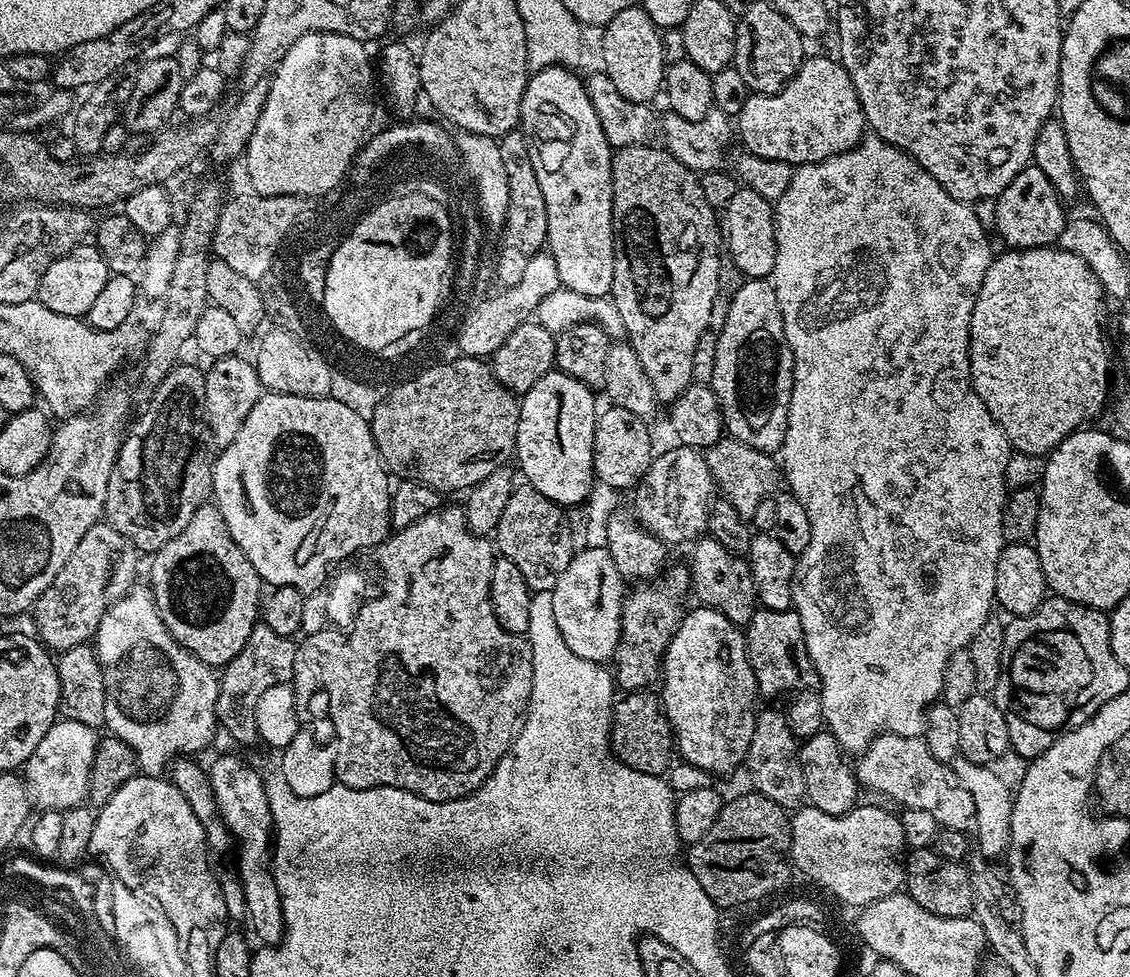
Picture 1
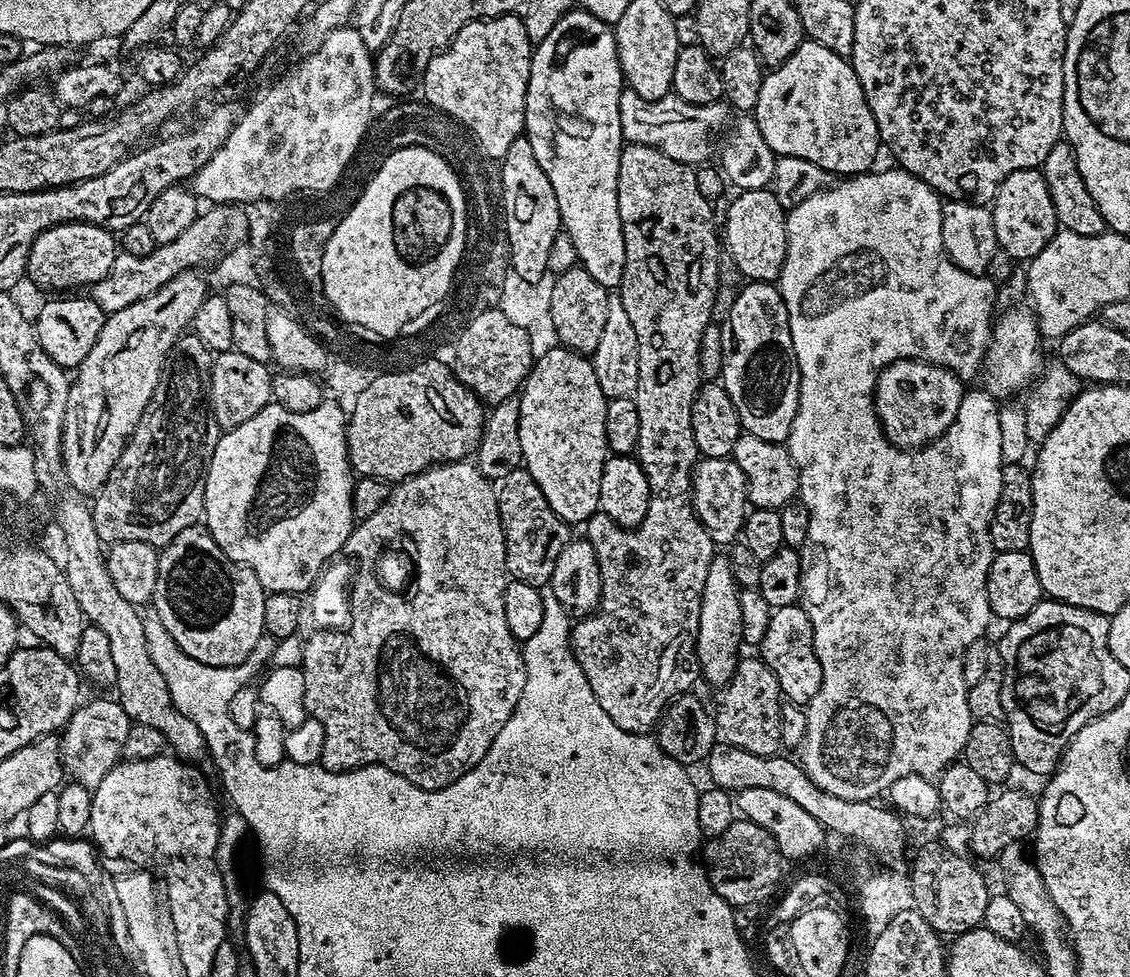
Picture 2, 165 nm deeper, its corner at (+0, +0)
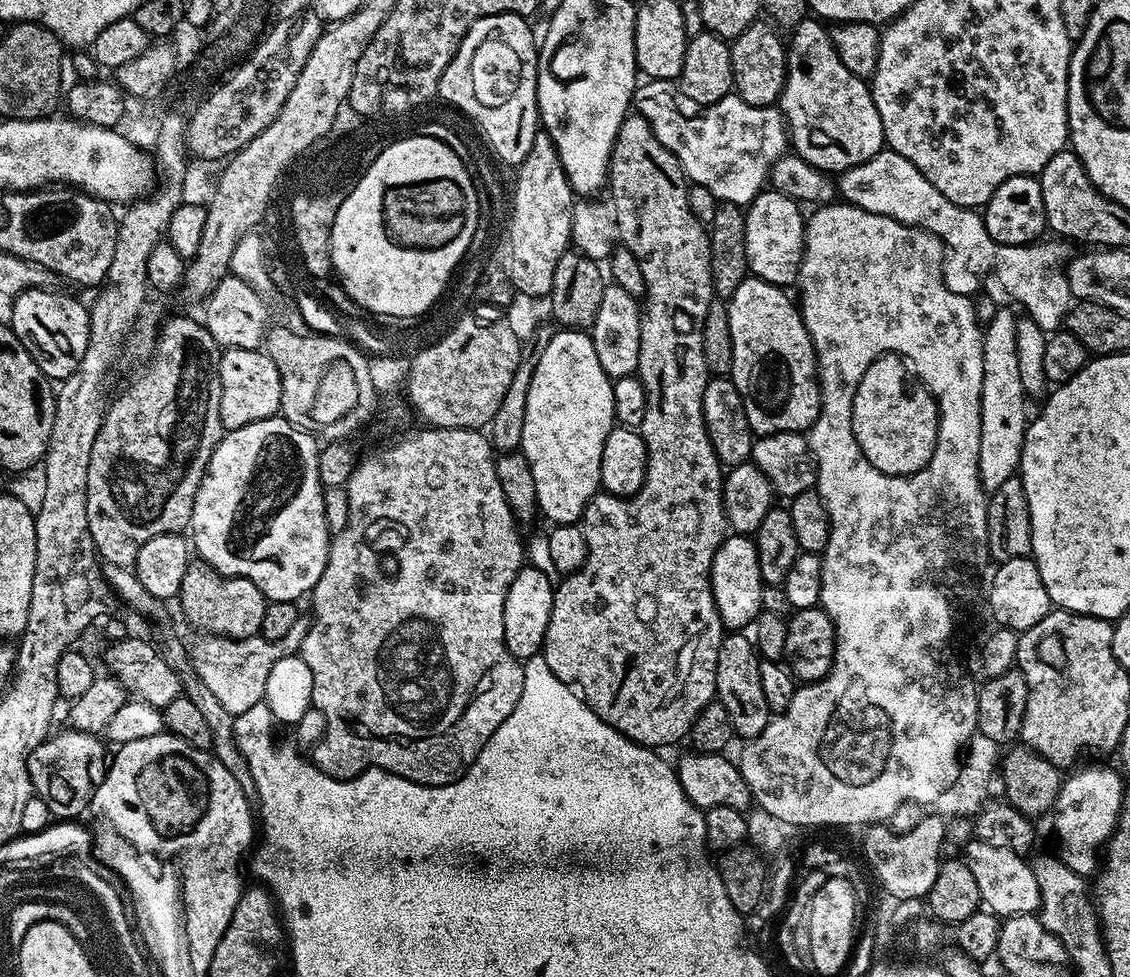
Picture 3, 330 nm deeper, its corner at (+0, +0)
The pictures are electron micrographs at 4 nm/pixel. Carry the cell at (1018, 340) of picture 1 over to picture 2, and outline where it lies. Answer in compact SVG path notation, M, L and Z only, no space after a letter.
M1031 307L1012 308L1001 316L999 313L995 317L982 361L983 391L989 392L997 402L1008 402L1016 398L1020 391L1023 393L1031 389L1046 363L1040 343L1040 327L1036 324L1036 314Z

